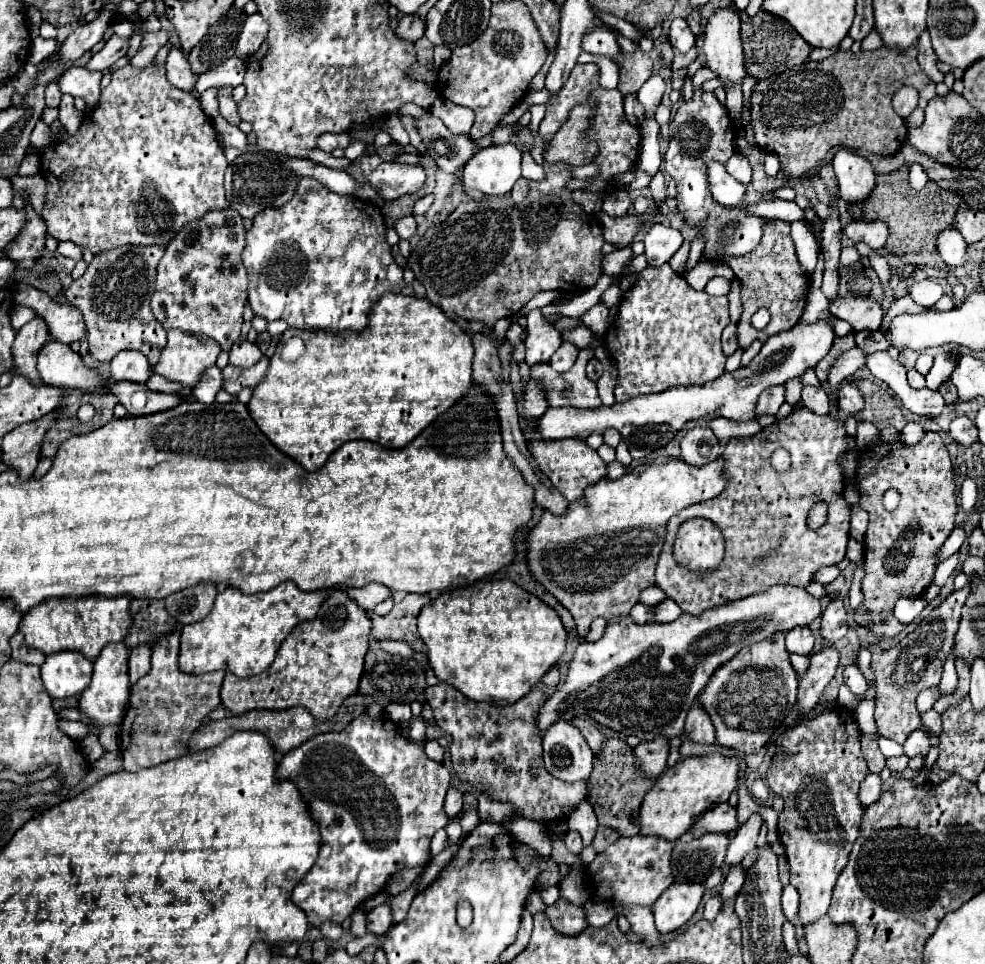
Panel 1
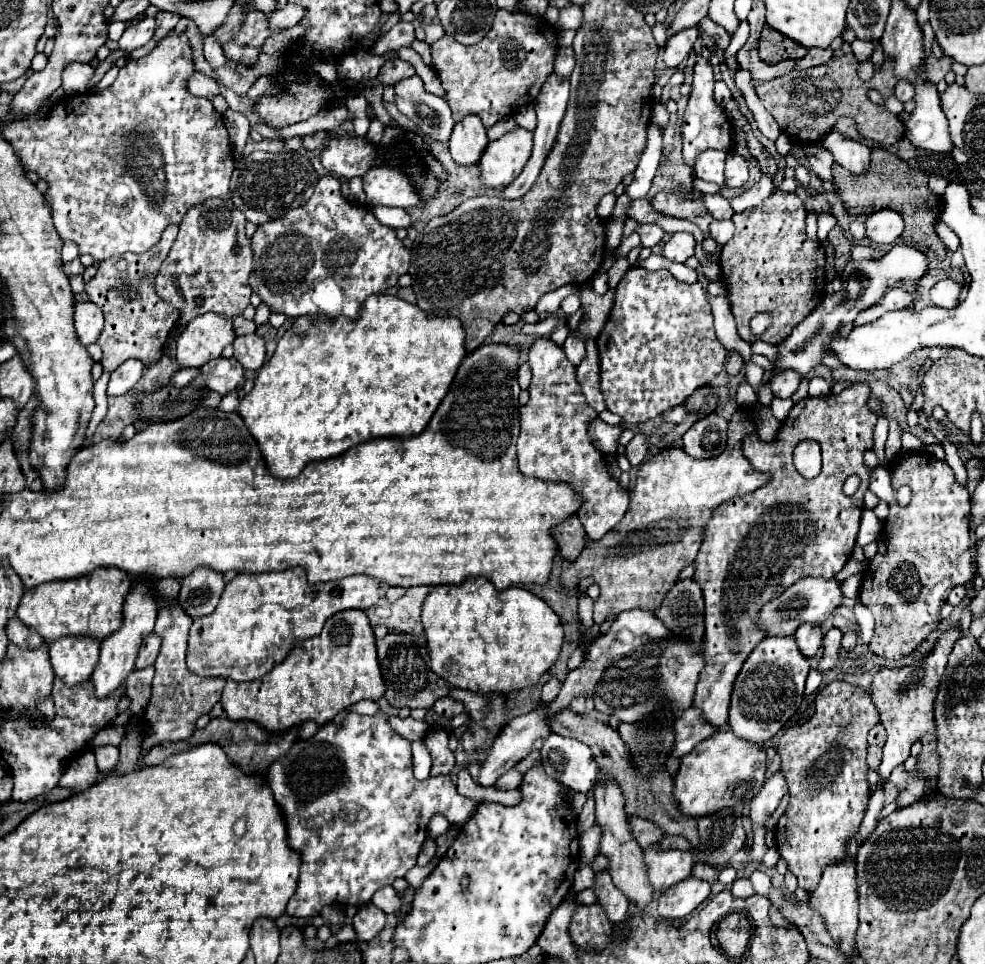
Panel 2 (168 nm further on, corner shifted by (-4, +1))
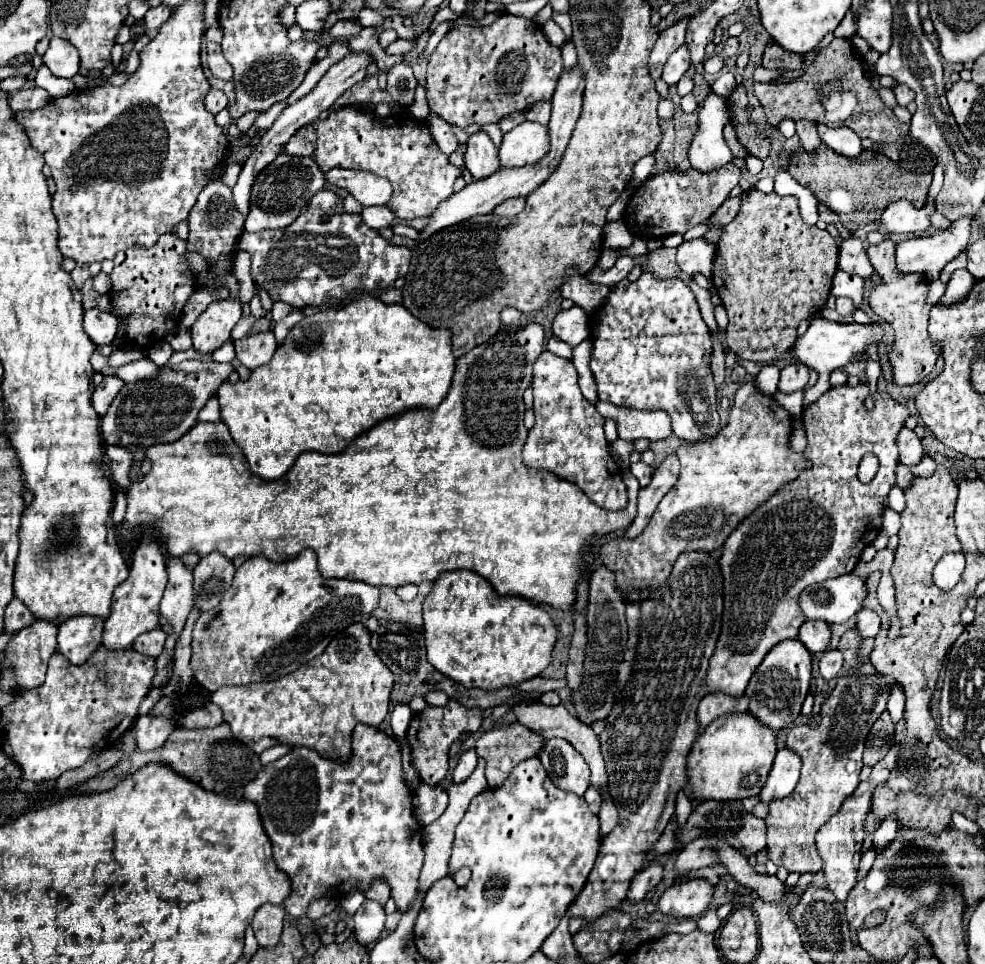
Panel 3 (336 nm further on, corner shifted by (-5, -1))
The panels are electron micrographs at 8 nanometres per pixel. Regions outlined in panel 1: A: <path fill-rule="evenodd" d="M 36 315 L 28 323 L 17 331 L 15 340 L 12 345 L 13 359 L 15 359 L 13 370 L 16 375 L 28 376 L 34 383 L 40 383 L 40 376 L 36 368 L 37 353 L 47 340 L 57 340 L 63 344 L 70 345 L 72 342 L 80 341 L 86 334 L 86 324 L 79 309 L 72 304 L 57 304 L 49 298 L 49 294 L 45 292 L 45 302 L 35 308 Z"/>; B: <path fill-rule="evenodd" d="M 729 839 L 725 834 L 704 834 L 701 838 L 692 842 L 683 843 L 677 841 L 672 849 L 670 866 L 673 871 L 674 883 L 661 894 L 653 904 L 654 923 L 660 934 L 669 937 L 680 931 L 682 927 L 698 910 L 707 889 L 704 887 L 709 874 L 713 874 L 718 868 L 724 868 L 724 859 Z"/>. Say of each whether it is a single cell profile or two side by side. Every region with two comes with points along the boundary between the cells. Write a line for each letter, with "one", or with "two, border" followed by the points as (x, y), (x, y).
A: two, border (36, 315), (39, 314), (44, 318), (50, 338)
B: two, border (674, 883), (694, 882), (703, 885)

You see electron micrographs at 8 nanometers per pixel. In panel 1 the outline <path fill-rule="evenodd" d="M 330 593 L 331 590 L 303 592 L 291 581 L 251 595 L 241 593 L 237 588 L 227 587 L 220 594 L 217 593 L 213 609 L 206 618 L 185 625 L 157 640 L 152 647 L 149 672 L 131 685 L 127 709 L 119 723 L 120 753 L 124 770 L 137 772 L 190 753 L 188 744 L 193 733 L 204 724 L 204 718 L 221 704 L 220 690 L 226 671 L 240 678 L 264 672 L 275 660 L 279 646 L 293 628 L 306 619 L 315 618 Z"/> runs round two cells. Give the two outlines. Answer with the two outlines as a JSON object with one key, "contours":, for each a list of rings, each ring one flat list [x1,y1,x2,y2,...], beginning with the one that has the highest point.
{"contours":[[[291,581,283,582,282,584,275,586,275,588,266,590,266,592,257,592,257,594,251,595,243,594,237,588,227,587,227,589,220,594,217,593,213,609,211,610,209,615,206,616,206,618,203,618,203,620,195,622,194,624,185,625,184,627,180,628,180,646,178,653,179,670,181,670,182,674,188,675,202,675,208,672,214,672,216,670,224,670,235,674,235,676,240,676,240,678,261,674,261,672,264,672,271,666,271,663,273,662,273,660,275,660,279,646,281,646,283,641,285,641,285,638,289,636,293,628,295,628,295,626,298,626,299,623,303,622,306,619,315,618,317,611,319,611,319,608,321,607,321,604,326,600,327,597,330,596,330,593,331,590,303,592,303,590,300,590,295,582]],[[180,630,172,632,157,640,152,647,149,672,145,673,136,684,131,685,128,705,125,715,119,723,120,753,123,758,123,768,128,772,151,768,186,756,190,753,188,746,193,733,203,725,203,720,208,717,219,704,221,704,220,690,226,671,216,670,202,675,182,674,178,666,178,653,180,646]]]}

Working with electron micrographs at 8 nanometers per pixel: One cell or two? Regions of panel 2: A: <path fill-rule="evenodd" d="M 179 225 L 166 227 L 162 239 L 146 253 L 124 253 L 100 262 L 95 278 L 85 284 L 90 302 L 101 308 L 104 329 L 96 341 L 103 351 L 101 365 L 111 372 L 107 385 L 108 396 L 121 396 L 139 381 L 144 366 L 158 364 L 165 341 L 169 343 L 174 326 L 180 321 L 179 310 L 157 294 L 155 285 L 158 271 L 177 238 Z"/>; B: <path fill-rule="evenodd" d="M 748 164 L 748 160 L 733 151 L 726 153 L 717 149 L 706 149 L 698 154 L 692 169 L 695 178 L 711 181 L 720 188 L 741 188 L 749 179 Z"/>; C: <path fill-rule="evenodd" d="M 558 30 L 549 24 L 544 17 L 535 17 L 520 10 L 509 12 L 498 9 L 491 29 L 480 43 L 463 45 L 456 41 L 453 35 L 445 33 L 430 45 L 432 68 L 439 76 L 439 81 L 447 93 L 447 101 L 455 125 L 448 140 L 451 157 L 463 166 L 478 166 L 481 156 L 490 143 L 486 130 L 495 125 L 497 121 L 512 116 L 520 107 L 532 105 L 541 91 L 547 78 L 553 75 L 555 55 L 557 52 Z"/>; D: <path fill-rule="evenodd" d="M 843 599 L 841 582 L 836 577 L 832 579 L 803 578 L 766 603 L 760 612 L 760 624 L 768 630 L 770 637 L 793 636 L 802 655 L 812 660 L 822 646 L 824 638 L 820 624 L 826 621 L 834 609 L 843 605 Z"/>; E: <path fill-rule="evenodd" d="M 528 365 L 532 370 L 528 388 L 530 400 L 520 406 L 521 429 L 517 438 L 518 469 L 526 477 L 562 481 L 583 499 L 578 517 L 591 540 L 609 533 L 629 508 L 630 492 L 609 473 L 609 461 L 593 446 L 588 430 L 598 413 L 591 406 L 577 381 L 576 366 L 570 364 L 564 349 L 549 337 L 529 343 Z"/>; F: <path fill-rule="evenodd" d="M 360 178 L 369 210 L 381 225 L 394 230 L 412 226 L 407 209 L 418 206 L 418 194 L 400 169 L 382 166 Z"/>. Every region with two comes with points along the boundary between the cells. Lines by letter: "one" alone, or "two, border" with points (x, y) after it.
A: two, border (144, 365), (136, 358), (128, 358), (111, 372)
B: two, border (727, 153), (723, 168), (724, 183), (726, 185)
C: two, border (455, 124), (465, 116), (475, 115), (481, 121), (485, 130)
D: two, border (819, 624), (802, 622), (794, 630), (793, 635)
E: one
F: two, border (369, 205), (376, 203), (386, 206), (397, 206), (406, 210)

